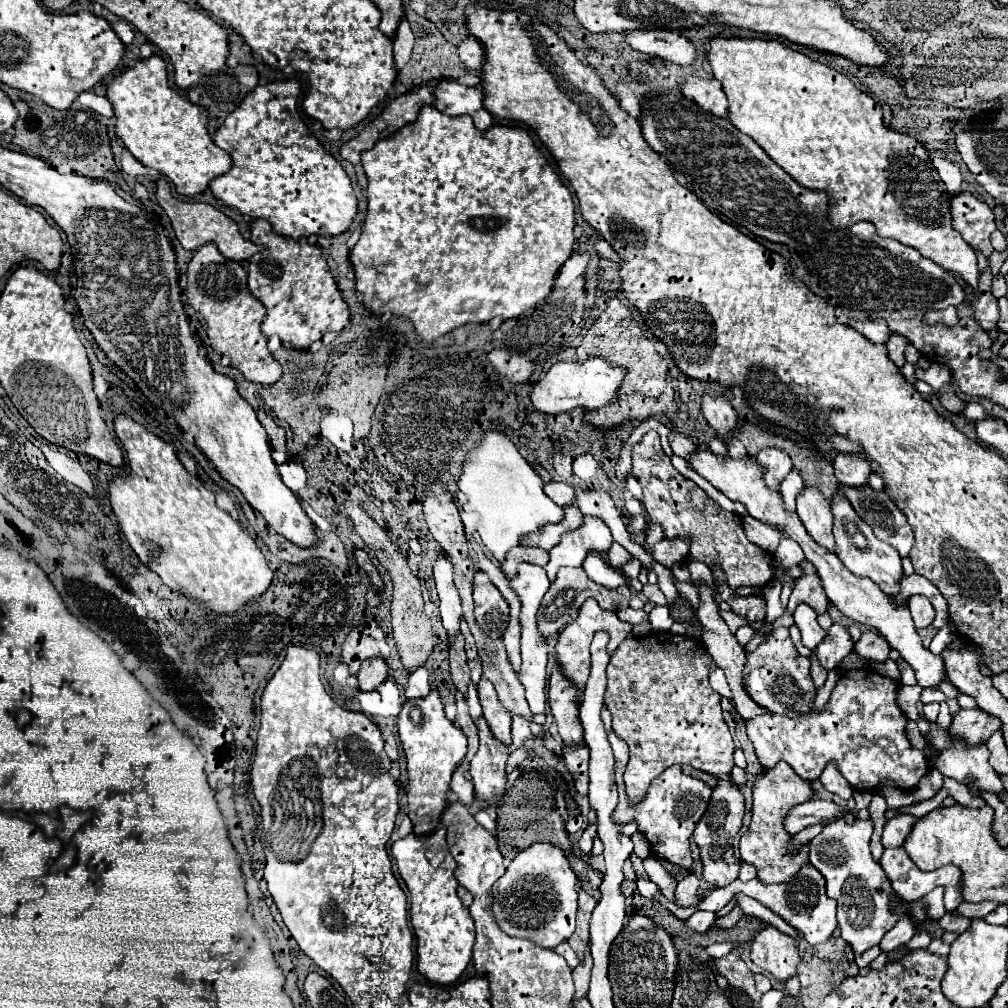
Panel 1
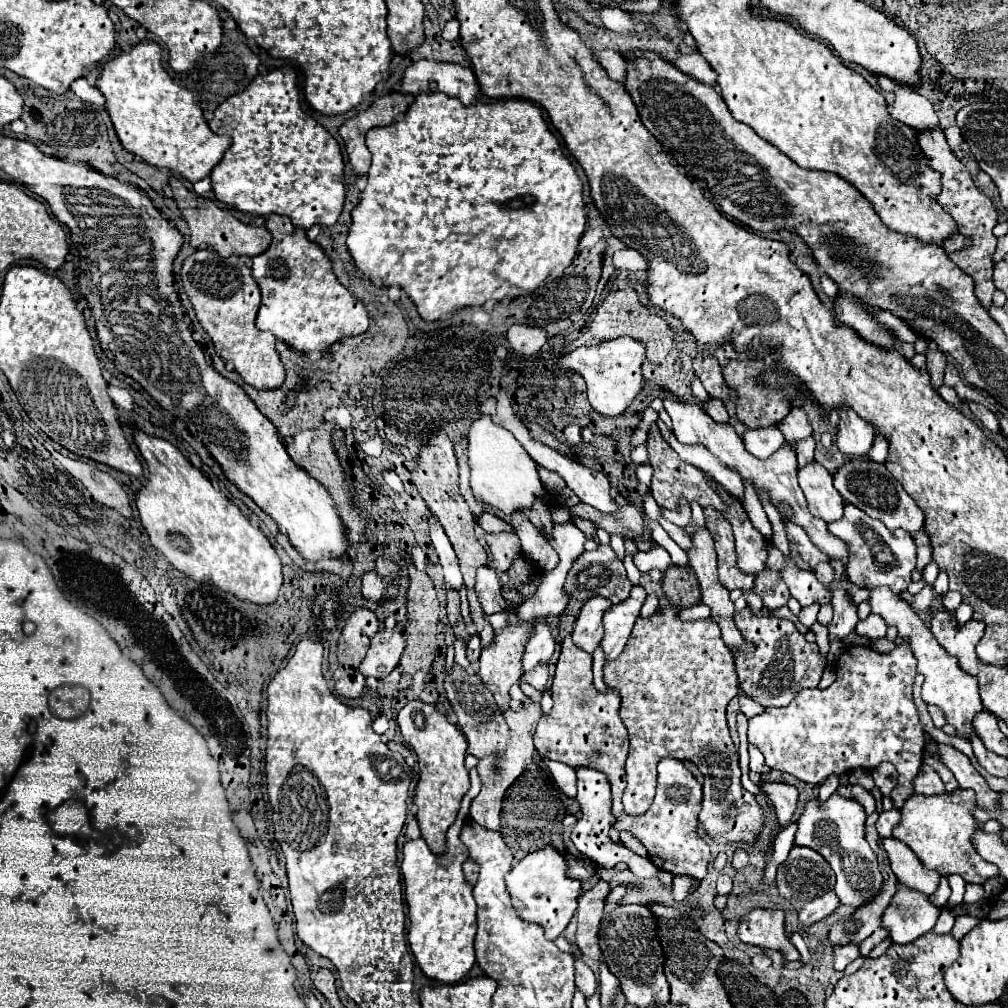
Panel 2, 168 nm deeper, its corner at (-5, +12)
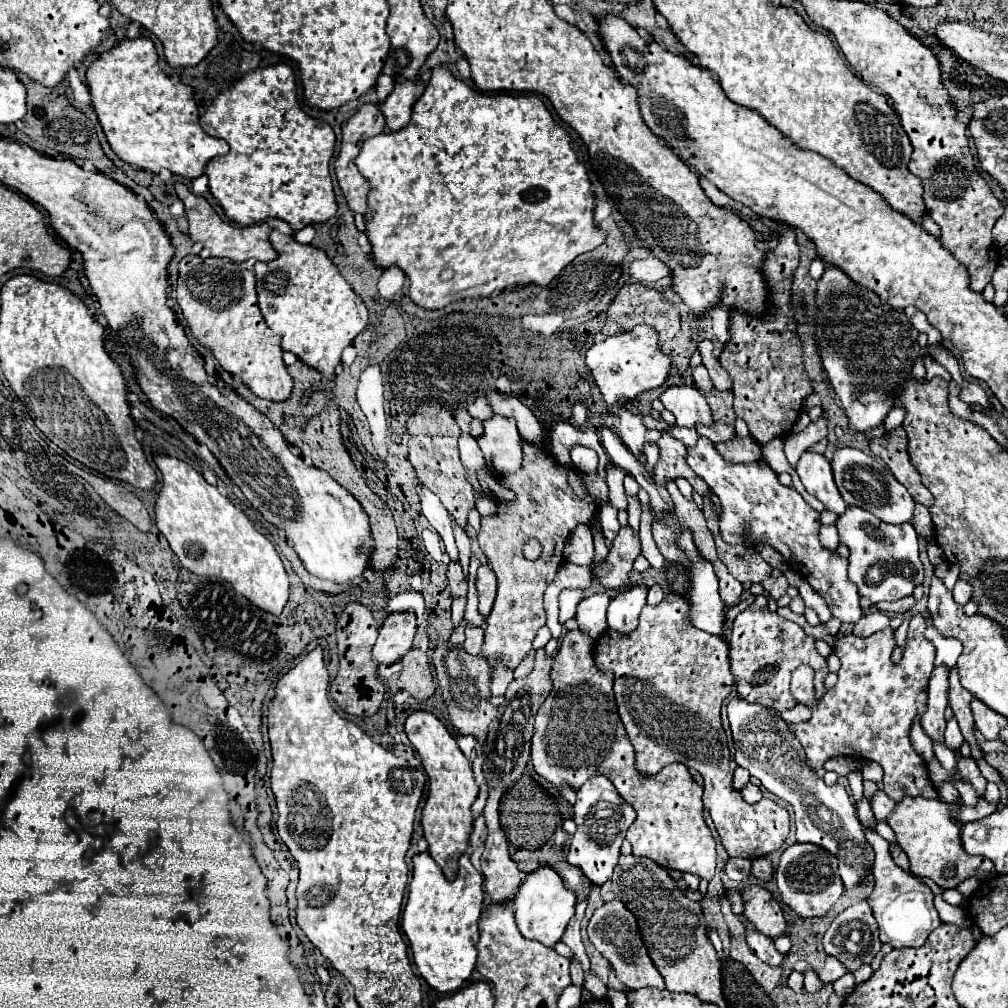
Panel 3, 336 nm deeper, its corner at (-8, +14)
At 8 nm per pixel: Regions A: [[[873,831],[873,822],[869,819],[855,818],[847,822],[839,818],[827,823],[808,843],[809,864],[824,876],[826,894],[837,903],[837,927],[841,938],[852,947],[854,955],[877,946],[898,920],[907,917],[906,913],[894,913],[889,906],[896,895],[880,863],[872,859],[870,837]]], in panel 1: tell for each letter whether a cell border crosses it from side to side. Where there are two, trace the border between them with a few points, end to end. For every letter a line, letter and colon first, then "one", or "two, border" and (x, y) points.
A: one

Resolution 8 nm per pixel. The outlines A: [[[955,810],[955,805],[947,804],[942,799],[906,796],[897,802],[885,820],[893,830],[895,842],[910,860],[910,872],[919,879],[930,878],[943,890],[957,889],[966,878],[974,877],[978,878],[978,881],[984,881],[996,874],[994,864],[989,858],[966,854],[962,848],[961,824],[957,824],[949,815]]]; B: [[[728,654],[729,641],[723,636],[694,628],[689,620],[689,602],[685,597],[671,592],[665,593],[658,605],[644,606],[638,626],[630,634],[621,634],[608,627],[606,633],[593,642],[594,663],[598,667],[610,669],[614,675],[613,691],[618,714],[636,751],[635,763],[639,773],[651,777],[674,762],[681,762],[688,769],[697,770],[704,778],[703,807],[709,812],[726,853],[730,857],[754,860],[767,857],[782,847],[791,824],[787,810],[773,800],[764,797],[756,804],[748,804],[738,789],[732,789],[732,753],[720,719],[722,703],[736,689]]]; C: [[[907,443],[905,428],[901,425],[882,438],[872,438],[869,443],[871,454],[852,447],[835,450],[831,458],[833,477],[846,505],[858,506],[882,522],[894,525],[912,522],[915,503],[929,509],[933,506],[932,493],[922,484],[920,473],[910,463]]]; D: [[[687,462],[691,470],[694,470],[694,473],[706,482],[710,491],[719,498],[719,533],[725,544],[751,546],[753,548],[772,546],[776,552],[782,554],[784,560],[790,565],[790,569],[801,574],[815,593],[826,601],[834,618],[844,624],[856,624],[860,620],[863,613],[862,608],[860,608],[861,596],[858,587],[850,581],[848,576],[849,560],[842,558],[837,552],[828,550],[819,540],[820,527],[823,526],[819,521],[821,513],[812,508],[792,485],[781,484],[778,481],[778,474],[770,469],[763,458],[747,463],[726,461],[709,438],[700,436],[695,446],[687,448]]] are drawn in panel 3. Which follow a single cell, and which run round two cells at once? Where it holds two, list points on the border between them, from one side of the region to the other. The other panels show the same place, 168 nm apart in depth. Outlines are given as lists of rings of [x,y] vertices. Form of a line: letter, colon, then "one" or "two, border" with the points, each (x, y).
A: one
B: one
C: two, border (870, 454), (876, 455), (881, 460), (905, 487), (915, 502)
D: one

